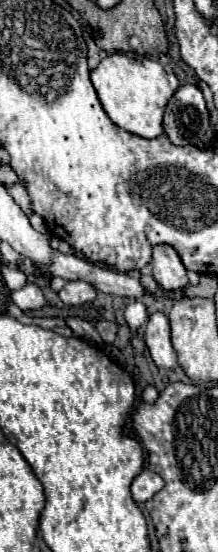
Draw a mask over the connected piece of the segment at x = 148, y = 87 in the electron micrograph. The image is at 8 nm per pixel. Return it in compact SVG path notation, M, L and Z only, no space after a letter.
M112 53L100 61L100 65L90 73L90 79L104 111L118 127L144 139L162 135L162 115L166 103L176 93L178 83L176 77L168 75L158 61L148 57L134 59L124 53Z

